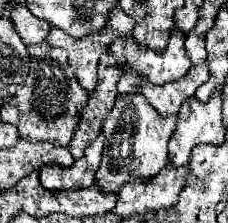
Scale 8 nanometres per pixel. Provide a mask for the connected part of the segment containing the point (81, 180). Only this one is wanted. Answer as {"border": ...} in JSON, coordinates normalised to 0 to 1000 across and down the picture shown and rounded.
{"border":[[[447,592],[395,655],[368,673],[368,700],[342,709],[316,744],[202,744],[202,762],[175,762],[175,816],[211,852],[263,852],[263,843],[386,843],[412,816],[412,780],[439,735],[439,682],[456,655]]]}

